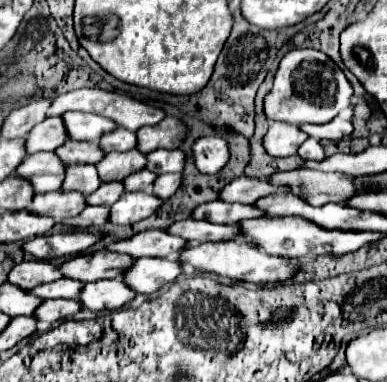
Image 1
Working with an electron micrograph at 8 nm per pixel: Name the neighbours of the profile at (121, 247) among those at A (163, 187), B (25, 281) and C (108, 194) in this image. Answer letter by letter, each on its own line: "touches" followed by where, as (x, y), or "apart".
A: apart
B: apart
C: apart

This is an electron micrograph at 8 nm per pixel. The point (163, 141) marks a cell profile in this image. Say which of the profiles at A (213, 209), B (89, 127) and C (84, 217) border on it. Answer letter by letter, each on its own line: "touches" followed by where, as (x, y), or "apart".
A: apart
B: apart
C: apart

